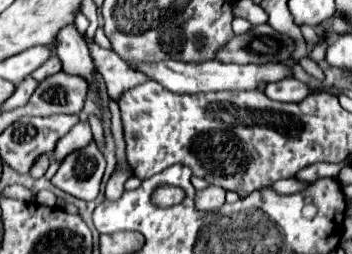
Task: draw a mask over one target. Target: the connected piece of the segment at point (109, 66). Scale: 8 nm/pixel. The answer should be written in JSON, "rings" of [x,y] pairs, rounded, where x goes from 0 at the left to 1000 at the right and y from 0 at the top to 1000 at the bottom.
{"rings":[[[250,173],[250,189],[261,205],[261,236],[273,244],[284,291],[301,315],[307,378],[318,394],[335,402],[341,370],[352,370],[352,354],[426,315],[426,307],[415,307],[415,291],[392,291],[392,276],[369,276],[369,260],[324,197],[295,197],[273,173]]]}

